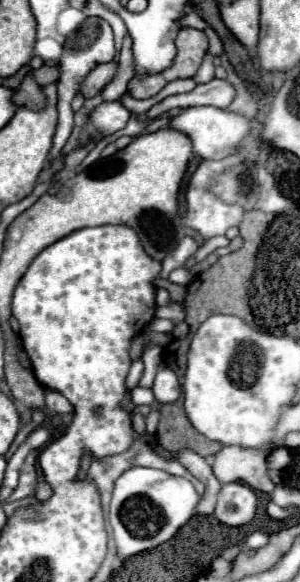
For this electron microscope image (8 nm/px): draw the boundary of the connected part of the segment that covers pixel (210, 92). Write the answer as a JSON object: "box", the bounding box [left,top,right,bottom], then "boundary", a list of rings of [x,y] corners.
{"box":[147,78,235,118],"boundary":[[[213,78],[207,84],[197,84],[195,90],[185,92],[185,94],[175,94],[153,106],[147,114],[149,118],[155,118],[163,112],[177,110],[177,108],[189,108],[189,106],[215,106],[215,108],[227,108],[235,96],[233,86],[227,80],[217,80]]]}

